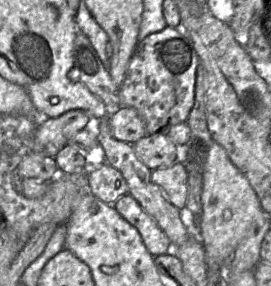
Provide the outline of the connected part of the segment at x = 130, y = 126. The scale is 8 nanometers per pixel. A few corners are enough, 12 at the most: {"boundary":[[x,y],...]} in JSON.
{"boundary":[[132,107],[110,115],[112,134],[134,144],[147,135],[143,120]]}

